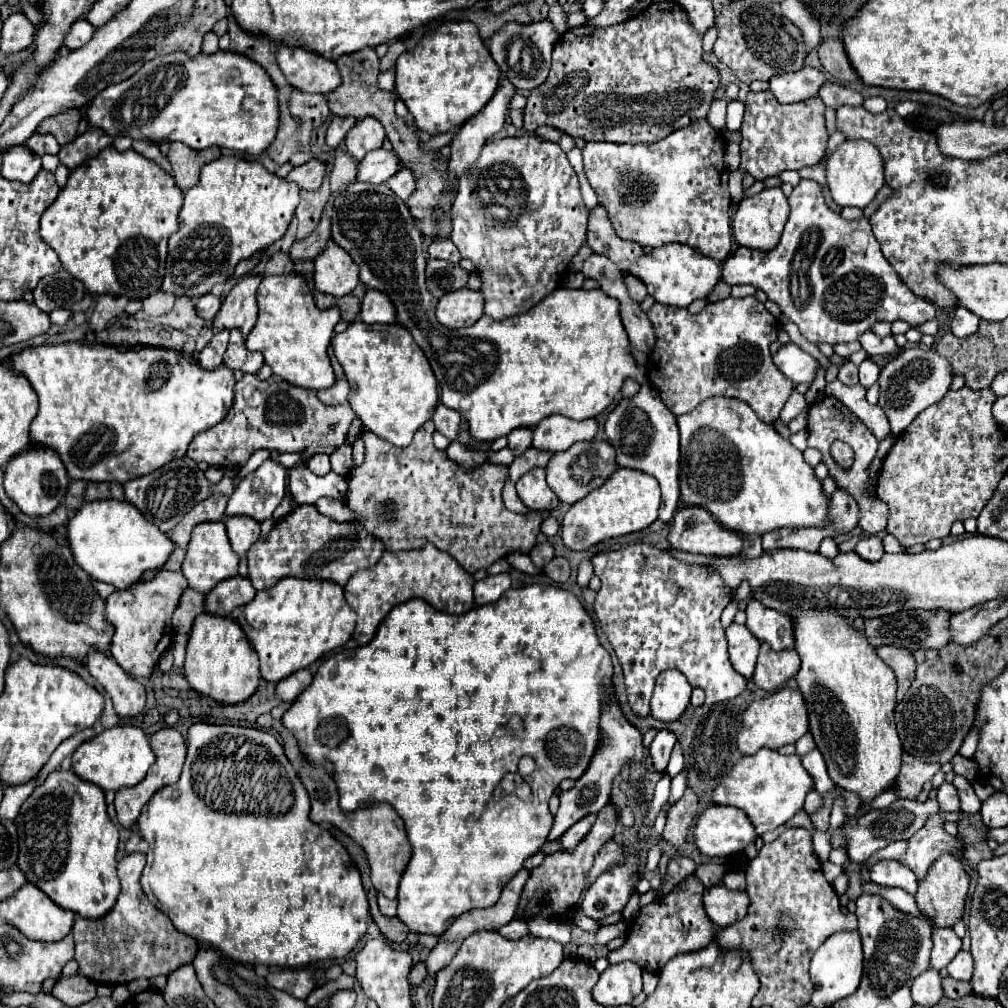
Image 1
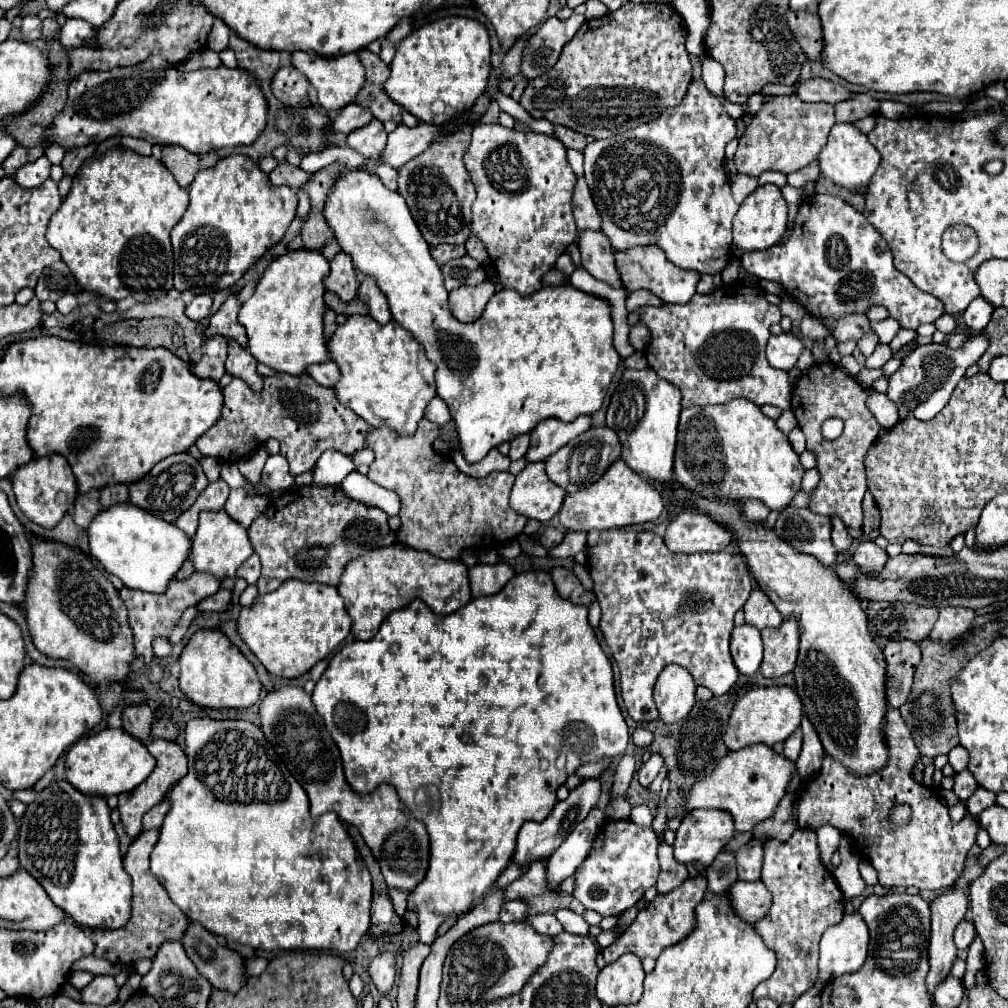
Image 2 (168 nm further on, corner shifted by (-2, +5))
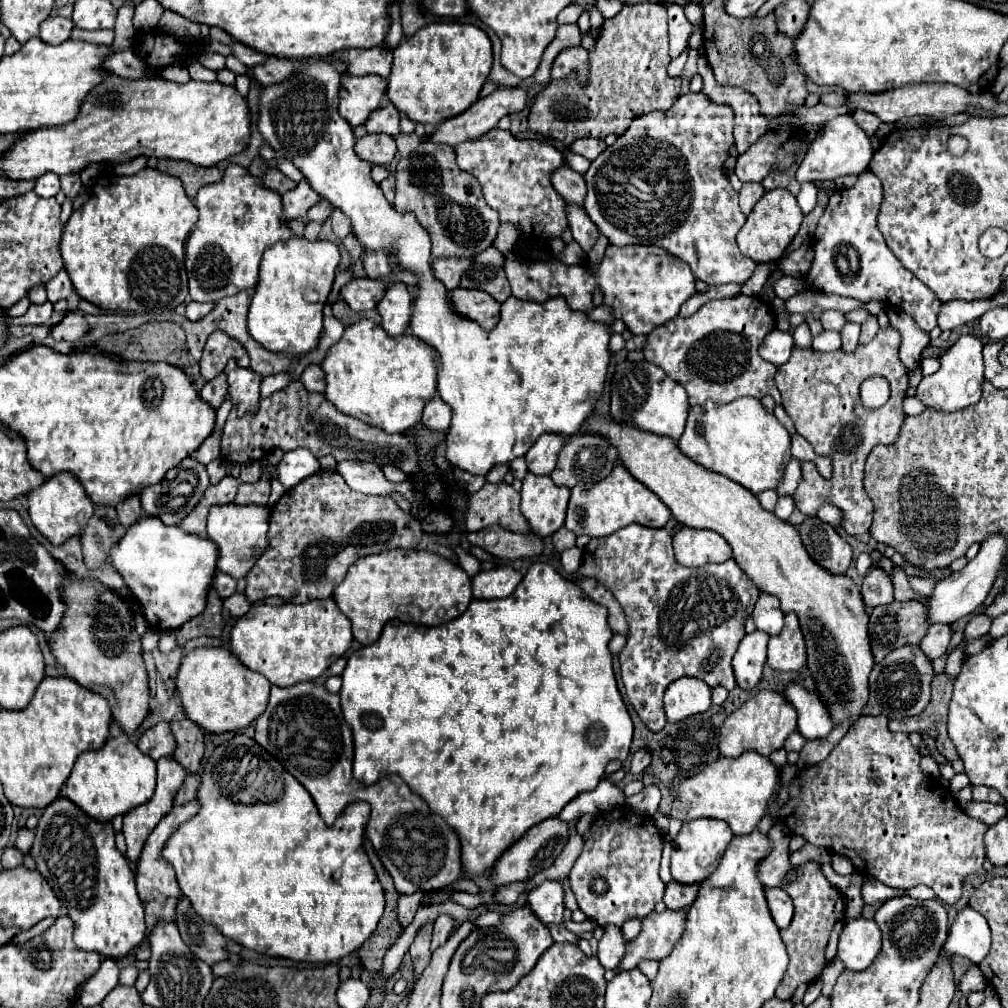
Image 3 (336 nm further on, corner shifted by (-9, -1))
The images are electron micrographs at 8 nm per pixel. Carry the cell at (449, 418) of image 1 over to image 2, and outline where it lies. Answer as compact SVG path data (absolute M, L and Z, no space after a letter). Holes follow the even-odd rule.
M439 397L431 399L431 403L429 403L427 409L425 409L425 417L427 417L429 421L437 423L437 425L445 425L445 423L451 421L451 417L449 417L449 407L447 407L445 401L441 401Z

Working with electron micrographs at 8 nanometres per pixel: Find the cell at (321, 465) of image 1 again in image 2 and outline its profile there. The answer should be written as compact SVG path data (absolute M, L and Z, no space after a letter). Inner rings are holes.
M329 449L319 457L319 461L313 467L313 485L339 487L339 483L345 479L345 475L355 469L357 467L351 463L351 459L347 455L337 453L335 449Z

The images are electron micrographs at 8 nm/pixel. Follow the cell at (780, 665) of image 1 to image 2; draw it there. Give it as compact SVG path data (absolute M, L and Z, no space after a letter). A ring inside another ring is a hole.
M791 617L781 623L777 629L763 629L763 663L761 673L767 679L791 673L795 669L797 653L799 653L799 629L797 621Z

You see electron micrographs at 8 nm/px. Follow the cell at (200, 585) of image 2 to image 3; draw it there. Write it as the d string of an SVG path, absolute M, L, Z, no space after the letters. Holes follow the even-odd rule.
M216 573L216 577L214 577L214 589L218 591L218 595L222 599L228 599L230 595L236 593L236 579L232 579L232 577L224 575L224 573Z

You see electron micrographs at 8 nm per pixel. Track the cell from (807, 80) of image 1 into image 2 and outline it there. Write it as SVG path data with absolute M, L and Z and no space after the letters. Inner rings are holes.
M811 77L807 81L799 79L797 85L793 85L793 89L795 89L795 97L799 97L801 101L811 101L811 103L825 101L833 105L849 97L849 89L823 77Z

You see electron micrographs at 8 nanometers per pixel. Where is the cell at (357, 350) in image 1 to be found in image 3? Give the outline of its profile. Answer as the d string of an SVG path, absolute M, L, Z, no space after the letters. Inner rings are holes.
M362 319L362 321L346 327L342 339L328 349L326 357L320 363L322 371L326 373L324 397L334 407L338 407L338 411L342 411L344 415L352 415L368 425L388 431L388 433L404 433L420 421L424 403L432 395L436 395L438 357L432 351L434 349L430 349L426 343L422 343L414 335L390 337L380 325L376 325L368 319Z

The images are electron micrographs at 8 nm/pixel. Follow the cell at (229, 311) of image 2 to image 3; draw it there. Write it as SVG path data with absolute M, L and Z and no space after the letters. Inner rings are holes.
M214 331L208 337L202 359L200 359L202 379L210 381L216 375L220 375L230 359L236 359L236 363L240 367L250 365L250 357L248 357L248 353L244 351L244 347L240 343L236 343L234 339L228 339L228 335L224 335L222 331Z

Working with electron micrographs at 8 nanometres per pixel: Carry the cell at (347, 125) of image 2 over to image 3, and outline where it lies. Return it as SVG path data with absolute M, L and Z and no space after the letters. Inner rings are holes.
M386 105L382 109L376 109L370 119L366 121L368 133L386 133L390 137L400 135L400 113L394 105Z

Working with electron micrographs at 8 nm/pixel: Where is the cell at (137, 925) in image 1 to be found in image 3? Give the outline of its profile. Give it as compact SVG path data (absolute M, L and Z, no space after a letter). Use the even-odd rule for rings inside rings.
M192 799L192 801L188 801L186 805L174 807L174 809L156 825L156 829L150 833L150 837L148 837L144 849L142 849L142 855L140 855L140 861L138 861L138 867L136 867L136 887L138 887L138 895L140 895L142 905L144 905L144 911L146 911L148 935L152 933L156 921L160 921L160 919L174 921L176 901L178 901L178 895L180 895L180 887L178 887L178 881L176 881L176 875L174 875L172 865L162 857L162 849L164 849L166 841L172 837L172 833L178 829L178 825L180 825L182 821L188 821L190 817L194 817L194 815L198 813L198 809L200 809L198 799Z

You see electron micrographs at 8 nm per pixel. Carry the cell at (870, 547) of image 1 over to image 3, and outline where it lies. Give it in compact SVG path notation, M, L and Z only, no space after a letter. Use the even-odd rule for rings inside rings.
M876 567L868 573L868 577L864 577L862 583L862 599L866 605L888 605L894 601L894 593L892 593L892 583L886 577L886 573Z

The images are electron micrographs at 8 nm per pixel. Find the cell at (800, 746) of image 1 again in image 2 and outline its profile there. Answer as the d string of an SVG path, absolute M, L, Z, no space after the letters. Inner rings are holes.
M797 729L797 731L785 741L785 751L783 751L783 755L789 757L791 761L797 761L799 753L801 753L801 745L803 745L803 733L801 733L801 729Z

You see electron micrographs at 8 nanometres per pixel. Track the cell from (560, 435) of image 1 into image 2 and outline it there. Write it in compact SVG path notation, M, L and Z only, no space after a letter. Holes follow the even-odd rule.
M581 415L581 417L577 417L577 421L571 421L571 423L549 417L549 419L541 421L541 425L537 425L537 429L533 429L531 445L529 445L525 459L527 461L545 461L549 455L553 455L557 449L561 449L563 445L567 445L571 439L585 433L587 429L591 429L589 415Z

